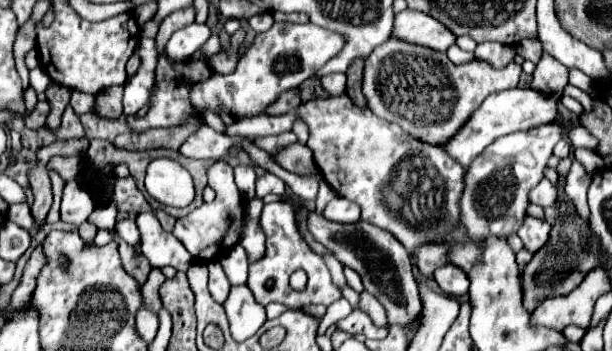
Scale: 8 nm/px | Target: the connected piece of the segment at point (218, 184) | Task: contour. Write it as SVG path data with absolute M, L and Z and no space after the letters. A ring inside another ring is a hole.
M217 161L209 167L209 185L215 191L215 201L209 205L201 205L199 209L191 211L187 217L181 217L175 221L173 235L179 237L179 241L187 247L187 251L193 255L193 259L213 261L219 251L229 249L239 243L241 229L245 223L245 197L237 189L233 181L233 167L227 161Z

